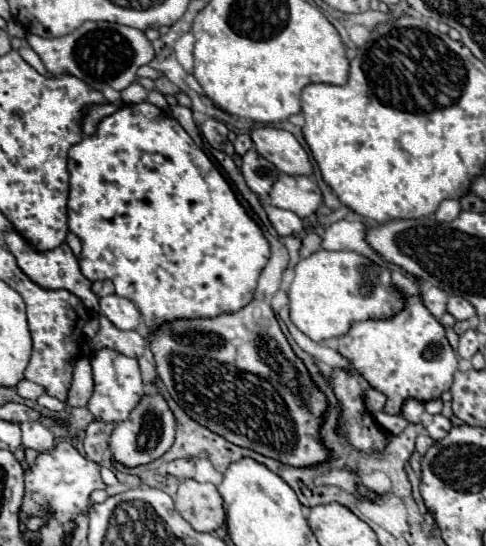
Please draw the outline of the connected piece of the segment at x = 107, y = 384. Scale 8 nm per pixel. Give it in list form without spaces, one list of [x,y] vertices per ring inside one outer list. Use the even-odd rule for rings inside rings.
[[[100,349],[90,359],[94,371],[94,393],[88,401],[88,409],[98,421],[118,423],[128,419],[128,413],[136,407],[136,401],[144,395],[144,383],[140,377],[138,361],[132,357],[124,357],[114,349]]]

